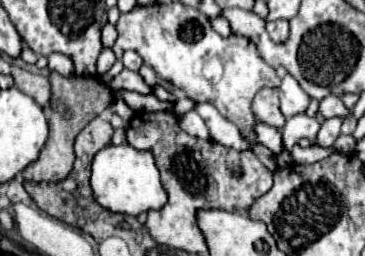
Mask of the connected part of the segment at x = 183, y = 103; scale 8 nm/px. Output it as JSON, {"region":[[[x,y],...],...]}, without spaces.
{"region":[[[180,94],[180,98],[178,98],[178,102],[176,102],[176,106],[172,108],[174,110],[174,114],[176,116],[182,116],[182,114],[186,114],[186,112],[190,112],[190,110],[194,110],[194,100],[190,100],[186,94]]]}

